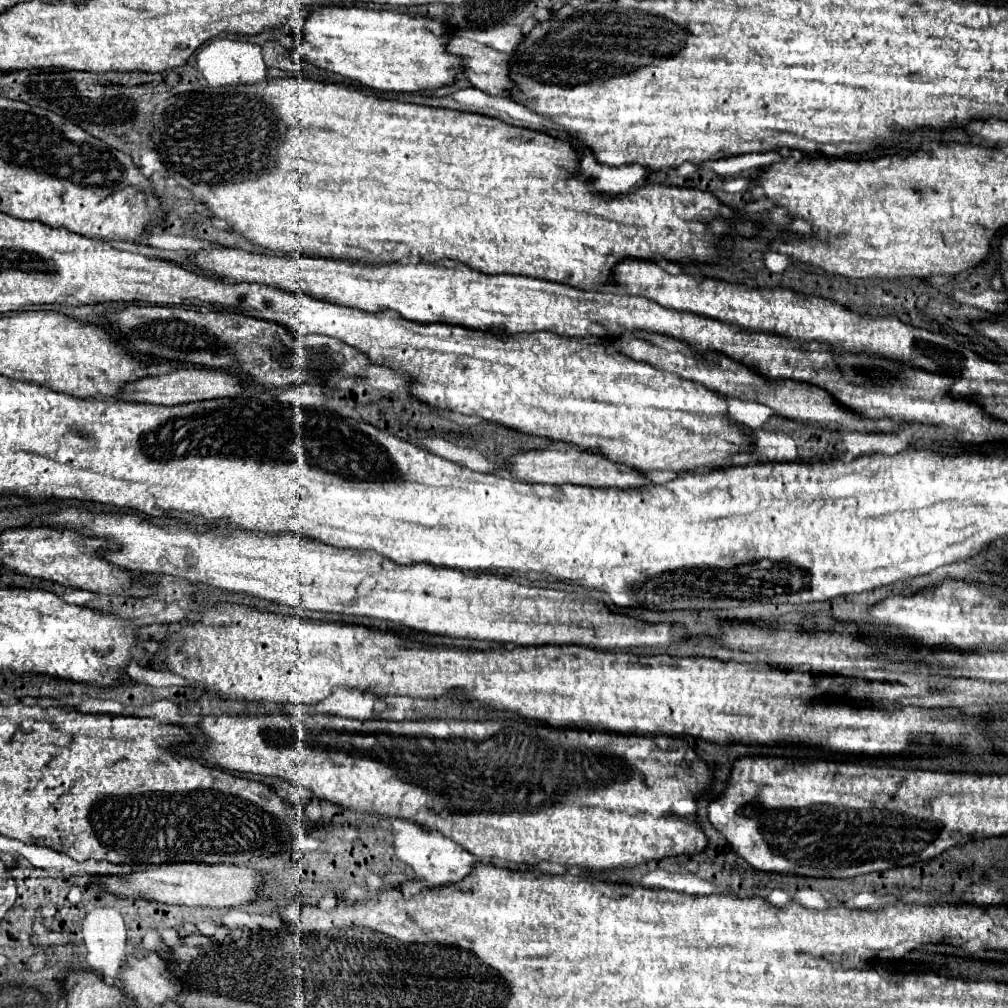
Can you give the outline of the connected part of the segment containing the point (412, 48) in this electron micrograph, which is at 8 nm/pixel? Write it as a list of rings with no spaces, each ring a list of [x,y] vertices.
[[[324,7],[310,13],[306,21],[306,33],[296,55],[302,55],[312,65],[334,71],[342,77],[358,81],[364,87],[376,91],[396,91],[396,93],[414,93],[424,89],[438,89],[452,85],[456,75],[464,71],[464,63],[458,55],[446,51],[450,27],[444,21],[430,17],[412,17],[398,11],[374,11],[362,7]]]

